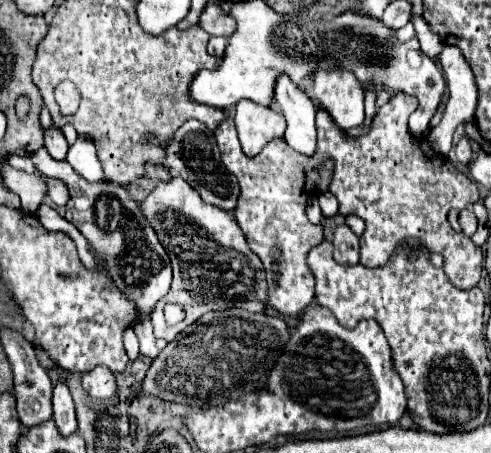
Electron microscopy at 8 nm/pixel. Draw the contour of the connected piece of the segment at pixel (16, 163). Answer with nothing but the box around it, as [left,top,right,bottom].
[8,156,36,174]

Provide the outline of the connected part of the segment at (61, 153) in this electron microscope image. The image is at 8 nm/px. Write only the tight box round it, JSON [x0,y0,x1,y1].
[44,126,68,160]

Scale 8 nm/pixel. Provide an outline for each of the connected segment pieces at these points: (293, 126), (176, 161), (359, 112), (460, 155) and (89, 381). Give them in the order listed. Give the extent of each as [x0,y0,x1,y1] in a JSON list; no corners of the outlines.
[[274,74,316,156],[164,120,238,210],[314,70,364,130],[456,142,472,164],[82,368,116,400]]

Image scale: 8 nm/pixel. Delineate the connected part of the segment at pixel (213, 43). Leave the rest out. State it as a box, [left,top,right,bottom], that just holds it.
[207,36,227,58]

